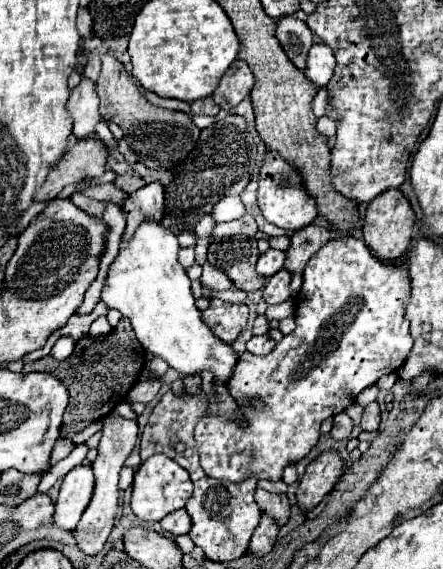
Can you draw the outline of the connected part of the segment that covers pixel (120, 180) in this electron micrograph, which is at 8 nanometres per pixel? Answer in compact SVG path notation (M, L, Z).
M122 174L122 176L118 176L118 178L114 180L114 184L116 184L120 190L124 190L126 194L132 194L132 192L136 192L138 188L144 186L144 180L140 180L140 176Z

